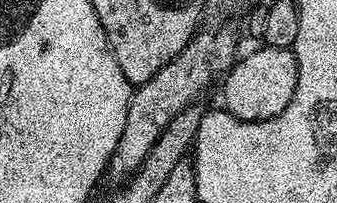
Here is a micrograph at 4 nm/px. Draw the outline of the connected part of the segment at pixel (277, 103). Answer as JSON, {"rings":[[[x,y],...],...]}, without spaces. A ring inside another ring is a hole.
{"rings":[[[260,45],[260,50],[238,59],[222,79],[222,105],[241,122],[264,122],[275,118],[293,100],[293,92],[297,88],[297,60],[294,49],[282,50],[272,46]]]}

